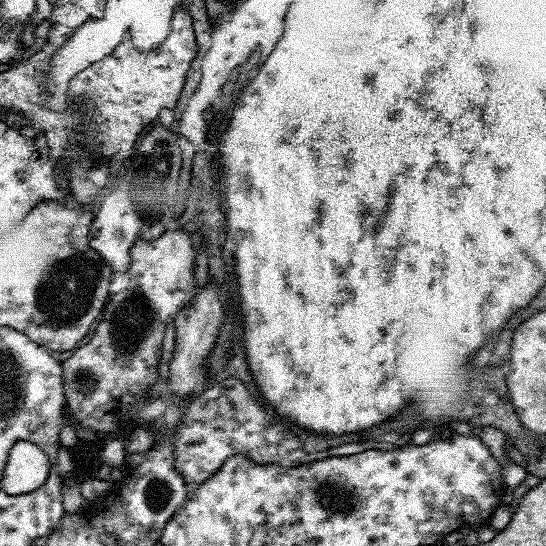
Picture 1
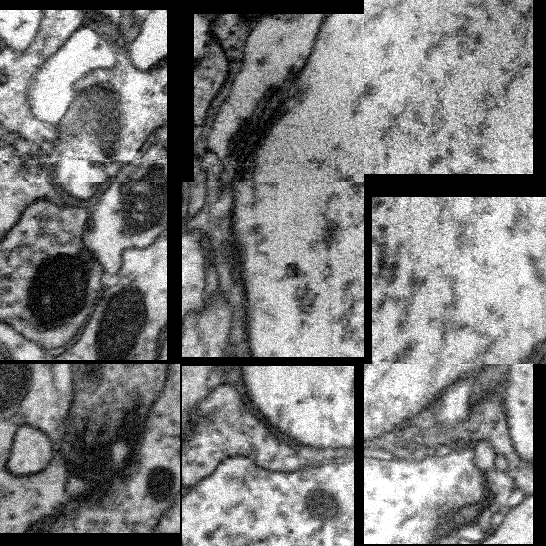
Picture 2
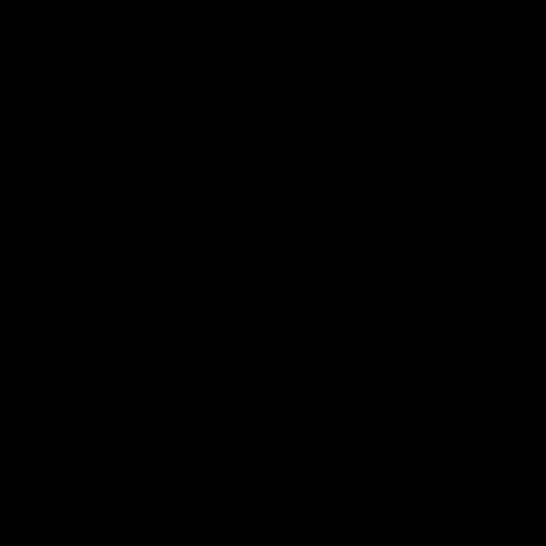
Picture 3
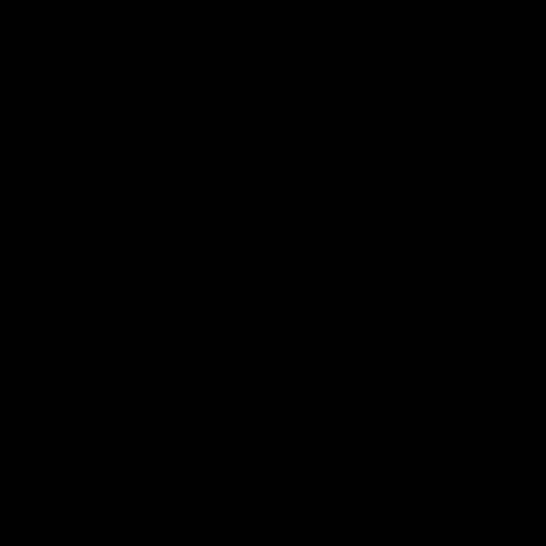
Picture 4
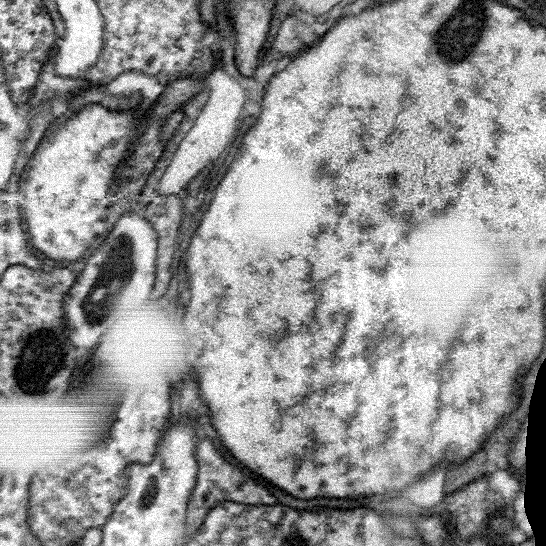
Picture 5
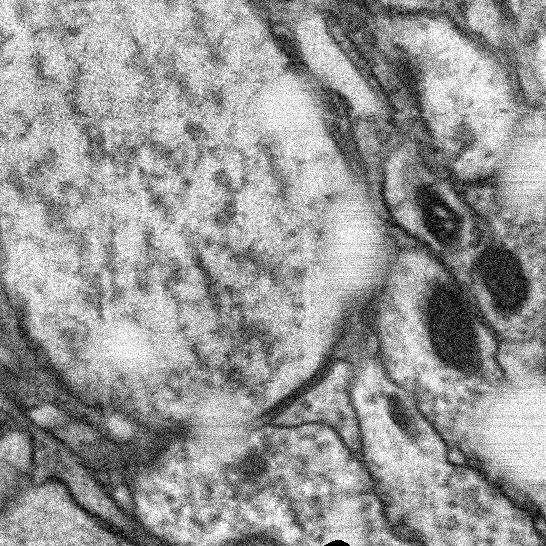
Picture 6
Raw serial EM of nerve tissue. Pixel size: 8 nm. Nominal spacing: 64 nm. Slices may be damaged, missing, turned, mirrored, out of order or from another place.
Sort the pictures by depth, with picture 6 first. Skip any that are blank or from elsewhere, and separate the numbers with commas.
6, 5, 2, 1

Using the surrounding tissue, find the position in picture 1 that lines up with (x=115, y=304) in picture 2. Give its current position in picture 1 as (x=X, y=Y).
(x=119, y=309)

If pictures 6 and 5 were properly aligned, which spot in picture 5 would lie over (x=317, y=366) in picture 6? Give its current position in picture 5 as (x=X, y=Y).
(x=226, y=446)

